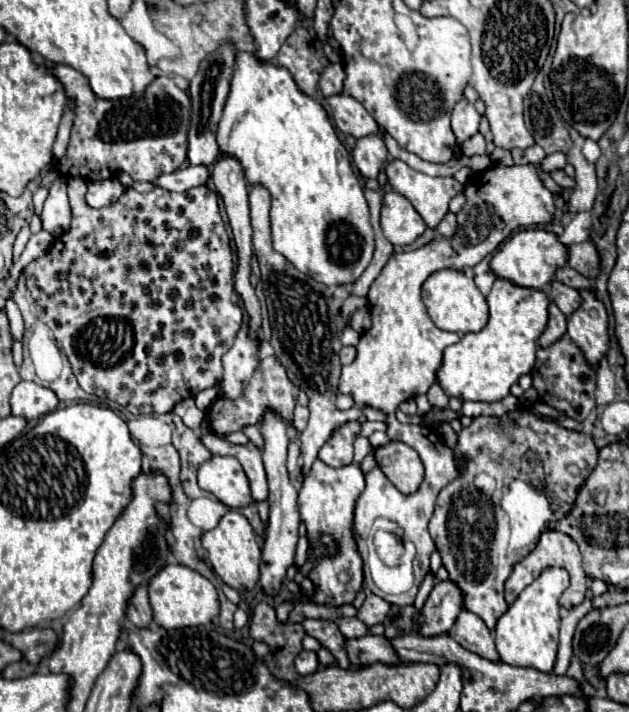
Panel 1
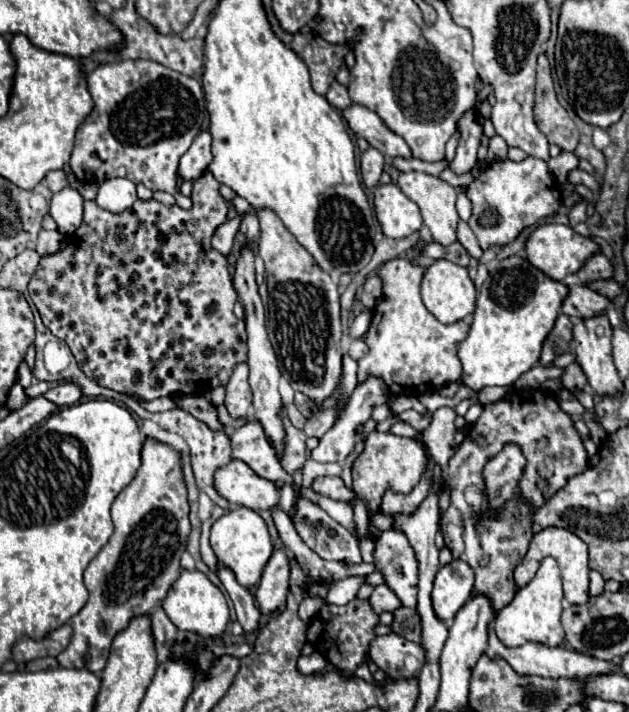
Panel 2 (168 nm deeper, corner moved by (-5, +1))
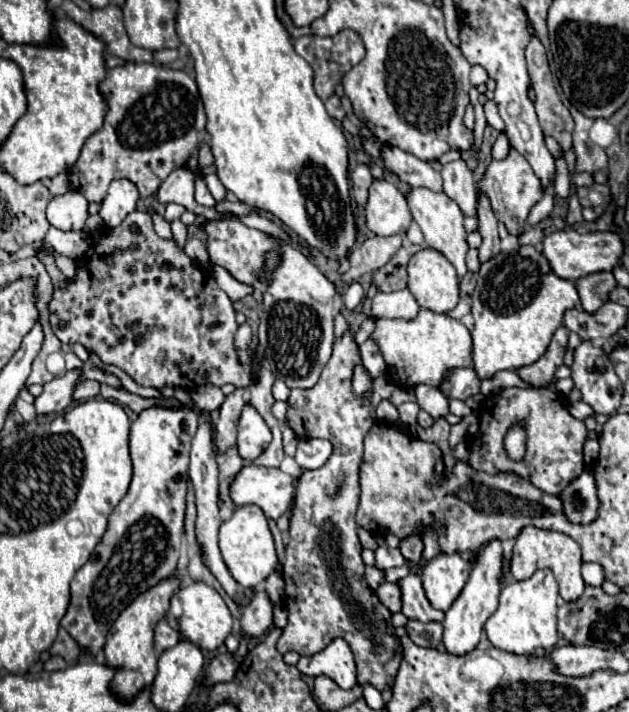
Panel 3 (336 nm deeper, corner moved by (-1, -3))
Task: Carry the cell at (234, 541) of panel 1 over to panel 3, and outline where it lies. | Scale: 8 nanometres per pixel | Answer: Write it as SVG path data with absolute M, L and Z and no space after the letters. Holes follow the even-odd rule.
M241 506L235 510L235 514L229 520L221 522L219 548L231 576L243 588L257 588L277 568L277 562L279 562L275 554L273 536L267 526L267 518L257 506Z

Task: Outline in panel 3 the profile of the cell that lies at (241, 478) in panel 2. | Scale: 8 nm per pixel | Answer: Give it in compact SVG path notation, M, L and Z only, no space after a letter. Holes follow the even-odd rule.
M247 464L233 478L233 482L229 486L229 496L231 496L235 506L255 504L263 510L263 514L267 518L277 520L281 514L285 514L289 510L291 498L295 494L295 484L293 482L295 482L295 478L289 476L289 474L283 474L279 468L265 468L265 466L257 466L257 464Z

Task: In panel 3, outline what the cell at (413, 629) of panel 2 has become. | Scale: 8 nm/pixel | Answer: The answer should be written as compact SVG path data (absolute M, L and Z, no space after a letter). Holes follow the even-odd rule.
M409 620L405 624L407 636L423 648L437 648L441 644L443 636L443 624L441 622L419 622L419 620Z

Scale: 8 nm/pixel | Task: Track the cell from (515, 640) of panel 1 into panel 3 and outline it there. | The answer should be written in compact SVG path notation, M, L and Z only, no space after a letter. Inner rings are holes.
M549 568L537 570L529 580L507 584L501 590L497 612L485 624L485 632L491 644L513 654L535 654L539 650L551 650L559 640L557 596L557 582Z

